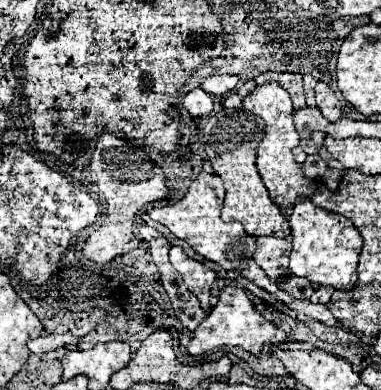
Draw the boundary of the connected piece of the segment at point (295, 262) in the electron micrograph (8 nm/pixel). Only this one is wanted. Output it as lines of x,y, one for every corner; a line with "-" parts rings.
302,197
288,217
292,229
292,251
290,251
290,273
306,277
316,285
330,285
338,291
350,291
356,281
356,265
362,249
362,237
356,227
336,213
318,209
308,197

